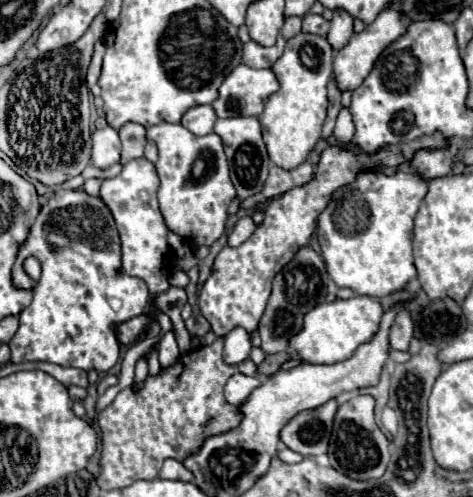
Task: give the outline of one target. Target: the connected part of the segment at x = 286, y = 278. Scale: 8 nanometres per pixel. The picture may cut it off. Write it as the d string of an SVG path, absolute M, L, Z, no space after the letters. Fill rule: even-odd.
M310 246L300 248L296 258L292 258L292 262L288 262L288 266L284 266L280 274L276 274L272 296L268 300L268 306L258 326L258 332L262 338L262 350L266 354L276 354L288 348L288 342L294 336L294 328L296 332L302 330L304 314L326 300L326 286L328 286L328 272L326 272L322 256L314 252Z

